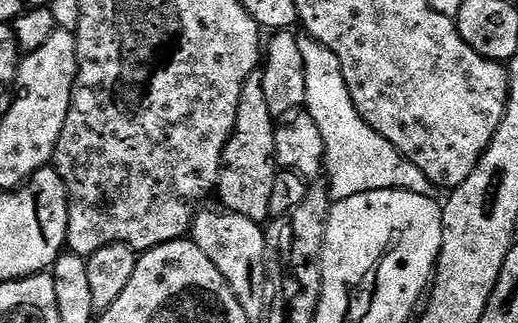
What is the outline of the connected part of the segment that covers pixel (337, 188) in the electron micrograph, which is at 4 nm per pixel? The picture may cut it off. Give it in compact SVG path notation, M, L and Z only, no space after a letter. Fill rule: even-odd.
M303 36L299 38L299 43L301 44L301 60L305 60L305 96L307 97L305 110L317 124L317 128L321 128L321 136L325 140L325 152L327 153L325 178L328 178L326 181L329 183L329 193L332 199L338 200L357 196L361 192L377 192L378 190L408 190L426 198L438 199L441 194L440 187L434 186L429 176L425 176L425 172L417 168L417 164L408 162L403 155L397 152L397 148L393 148L393 144L389 144L389 140L385 140L385 136L376 132L359 115L349 96L349 88L345 84L345 76L337 56L333 56L333 52L329 52L329 48L322 46L316 38Z

